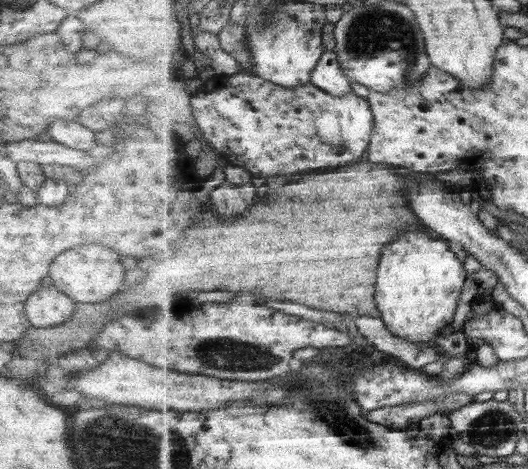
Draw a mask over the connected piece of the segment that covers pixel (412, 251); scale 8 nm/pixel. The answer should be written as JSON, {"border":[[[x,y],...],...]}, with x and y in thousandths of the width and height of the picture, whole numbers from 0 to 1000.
{"border":[[[780,493],[723,548],[723,574],[716,574],[716,633],[722,678],[733,699],[750,719],[761,719],[780,731],[813,731],[852,706],[860,672],[886,582],[879,561],[852,535],[845,512],[811,505],[803,493]]]}

